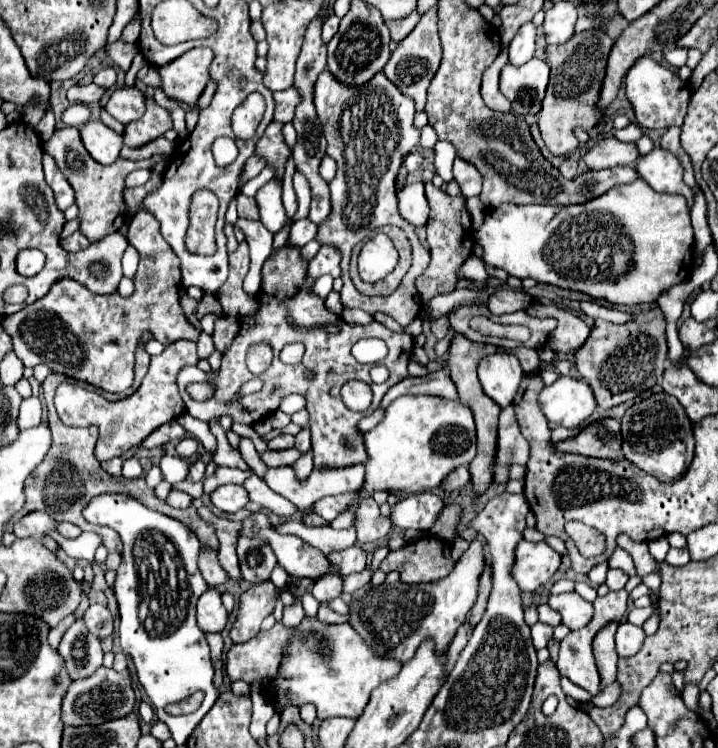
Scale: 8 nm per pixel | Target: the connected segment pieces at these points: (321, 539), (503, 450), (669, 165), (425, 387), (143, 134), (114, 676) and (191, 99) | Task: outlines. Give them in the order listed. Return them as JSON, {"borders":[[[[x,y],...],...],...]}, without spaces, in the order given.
{"borders":[[[[298,516],[278,524],[276,530],[280,530],[282,534],[294,534],[294,536],[302,538],[304,542],[318,548],[326,558],[328,558],[328,554],[332,554],[336,550],[344,550],[344,548],[356,544],[354,526],[350,526],[348,530],[332,530],[330,526],[306,526]]],[[[510,404],[500,412],[496,464],[526,464],[526,462],[528,462],[528,442],[522,438],[514,406]]],[[[654,148],[648,156],[638,156],[636,172],[656,192],[682,194],[688,202],[692,202],[692,188],[682,180],[682,164],[668,150]]],[[[436,370],[424,378],[404,378],[402,382],[398,382],[386,392],[380,406],[386,408],[392,400],[404,394],[430,394],[430,396],[440,396],[448,400],[458,400],[458,392],[448,370]]],[[[148,98],[144,116],[124,126],[124,134],[122,134],[124,144],[126,146],[142,146],[142,144],[162,136],[170,128],[172,128],[170,114],[164,108],[160,108],[152,98]]],[[[98,668],[92,676],[72,682],[62,700],[62,722],[66,726],[96,726],[114,718],[130,714],[134,708],[134,690],[128,672],[116,672],[112,668]]],[[[192,48],[178,56],[174,62],[168,62],[158,68],[162,78],[160,88],[168,98],[182,100],[186,104],[196,104],[196,98],[204,90],[208,76],[208,66],[214,54],[210,48]]]]}

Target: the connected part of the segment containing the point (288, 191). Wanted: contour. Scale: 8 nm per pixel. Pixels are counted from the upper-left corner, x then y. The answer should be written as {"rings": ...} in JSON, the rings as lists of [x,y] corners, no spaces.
{"rings":[[[288,160],[283,177],[282,201],[286,214],[289,218],[293,217],[298,208],[297,198],[292,182],[294,172],[296,172],[296,168],[294,168],[294,162],[292,162],[292,160]]]}

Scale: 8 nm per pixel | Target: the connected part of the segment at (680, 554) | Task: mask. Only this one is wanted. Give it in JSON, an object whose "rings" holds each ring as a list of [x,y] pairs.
{"rings":[[[670,548],[666,554],[666,562],[672,566],[686,566],[690,562],[690,554],[686,548]]]}

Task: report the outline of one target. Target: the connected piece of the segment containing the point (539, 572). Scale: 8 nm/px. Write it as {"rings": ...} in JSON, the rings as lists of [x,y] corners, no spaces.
{"rings":[[[522,540],[516,546],[516,560],[510,576],[522,592],[536,592],[544,586],[560,566],[560,554],[544,542]]]}

